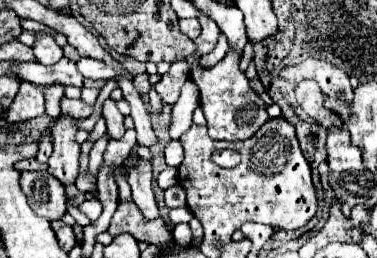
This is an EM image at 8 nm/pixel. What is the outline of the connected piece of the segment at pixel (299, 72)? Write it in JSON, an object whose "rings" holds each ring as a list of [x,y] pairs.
{"rings":[[[307,58],[297,66],[287,66],[285,70],[281,70],[279,76],[293,86],[297,86],[301,80],[315,80],[325,96],[345,96],[347,102],[353,100],[349,76],[323,58]]]}

